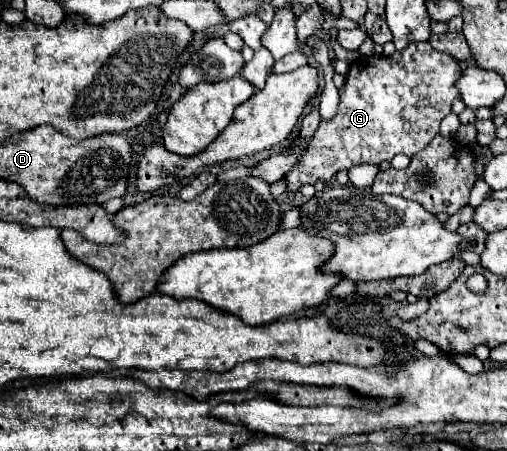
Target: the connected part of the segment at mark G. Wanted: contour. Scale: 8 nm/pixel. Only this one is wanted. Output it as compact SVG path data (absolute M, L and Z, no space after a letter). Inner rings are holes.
M410 42L406 50L394 56L360 56L350 64L346 86L340 92L338 114L332 120L322 120L314 132L306 154L298 160L296 168L286 174L288 190L298 192L302 184L316 184L318 180L328 182L336 172L350 170L358 164L380 164L392 160L396 154L414 156L418 154L440 130L442 118L452 110L452 102L460 98L456 82L462 76L462 68L456 58L446 52L438 52L430 42Z

